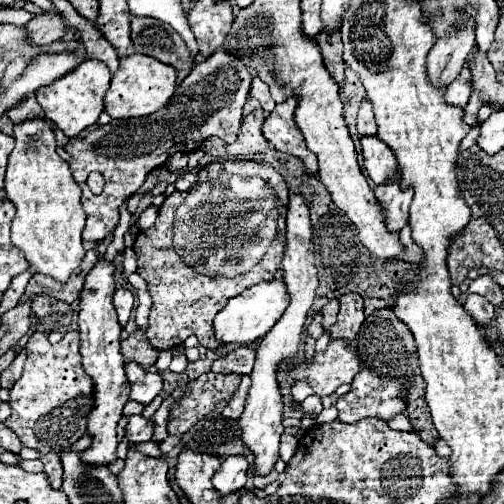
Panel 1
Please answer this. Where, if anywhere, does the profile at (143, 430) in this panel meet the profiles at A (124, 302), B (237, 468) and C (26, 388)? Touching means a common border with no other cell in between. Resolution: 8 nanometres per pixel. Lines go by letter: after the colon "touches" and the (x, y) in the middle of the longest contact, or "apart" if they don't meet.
A: apart
B: apart
C: apart

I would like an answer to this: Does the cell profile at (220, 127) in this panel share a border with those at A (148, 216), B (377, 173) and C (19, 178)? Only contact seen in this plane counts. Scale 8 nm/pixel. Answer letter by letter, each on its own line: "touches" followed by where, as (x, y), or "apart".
A: apart
B: apart
C: touches (80, 199)

